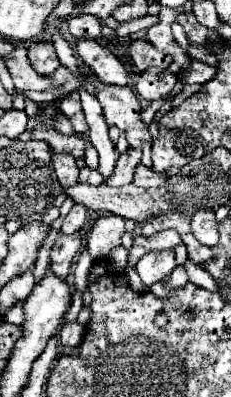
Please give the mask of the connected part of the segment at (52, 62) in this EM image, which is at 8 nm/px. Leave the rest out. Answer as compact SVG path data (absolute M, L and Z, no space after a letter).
M32 43L28 47L28 61L38 75L52 75L60 65L52 43Z

